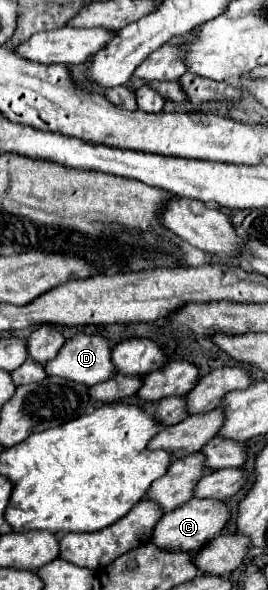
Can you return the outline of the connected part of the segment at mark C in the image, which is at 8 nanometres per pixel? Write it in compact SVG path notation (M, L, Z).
M188 500L186 504L178 506L176 510L172 512L166 512L158 524L154 526L154 532L152 532L152 542L156 546L162 546L164 550L176 550L176 552L196 552L200 550L206 540L212 540L226 524L228 520L228 508L224 502L220 500Z

